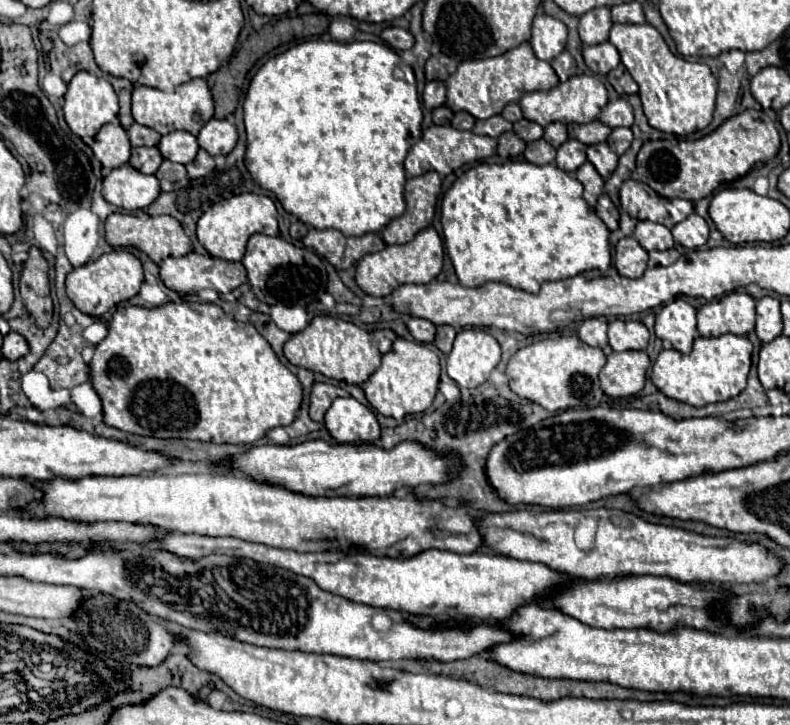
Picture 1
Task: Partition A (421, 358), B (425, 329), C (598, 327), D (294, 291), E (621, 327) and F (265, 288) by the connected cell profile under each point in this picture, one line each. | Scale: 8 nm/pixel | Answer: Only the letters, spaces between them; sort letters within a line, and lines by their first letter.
A
B
C
D F
E

